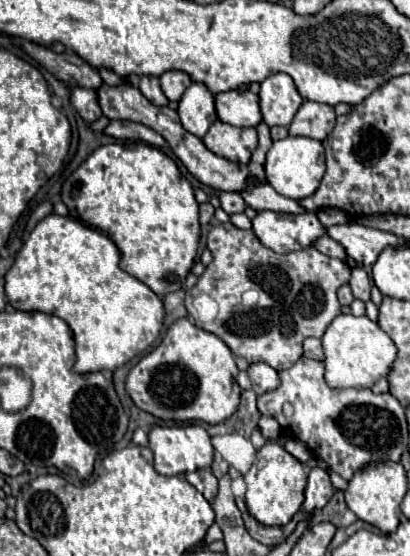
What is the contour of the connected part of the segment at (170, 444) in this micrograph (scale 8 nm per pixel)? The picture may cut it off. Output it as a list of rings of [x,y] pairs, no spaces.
[[[174,425],[174,427],[152,427],[148,433],[150,449],[154,453],[154,469],[160,475],[182,475],[196,469],[208,469],[212,463],[212,443],[206,429],[200,425]]]

